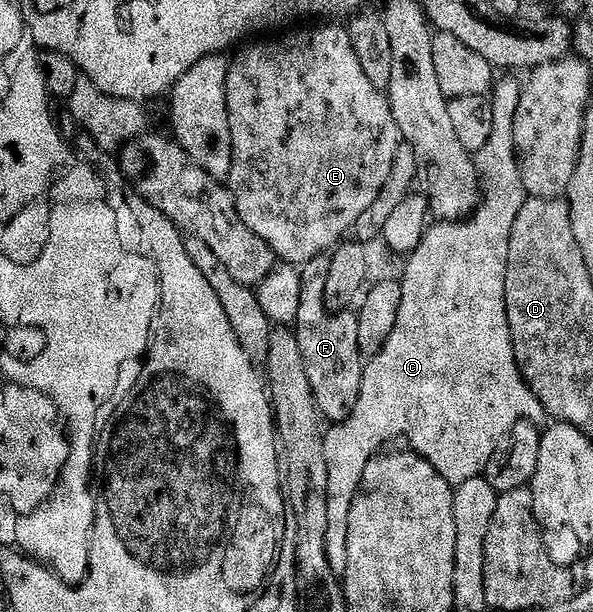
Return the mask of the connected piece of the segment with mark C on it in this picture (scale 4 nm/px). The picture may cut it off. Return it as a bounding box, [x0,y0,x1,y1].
[327,79,550,572]

